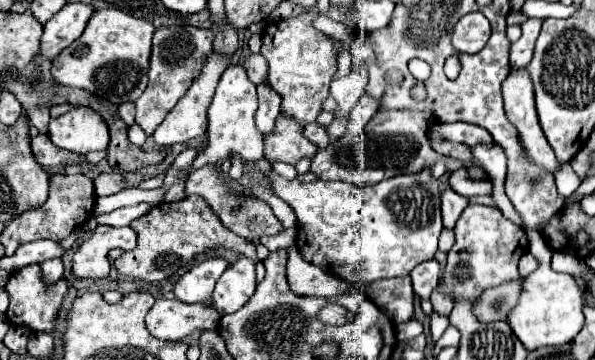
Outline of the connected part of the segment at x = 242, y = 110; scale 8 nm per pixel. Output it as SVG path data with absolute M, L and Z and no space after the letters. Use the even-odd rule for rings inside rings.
M229 65L225 69L225 73L221 75L221 81L217 85L215 97L213 97L211 107L209 107L209 129L207 129L209 145L207 145L207 151L205 151L205 155L197 155L197 159L189 171L199 169L205 163L225 161L229 157L229 153L239 153L243 159L263 159L265 157L263 155L263 133L255 125L255 111L257 111L257 93L255 93L255 85L249 81L249 77L245 73L245 67L243 65Z

